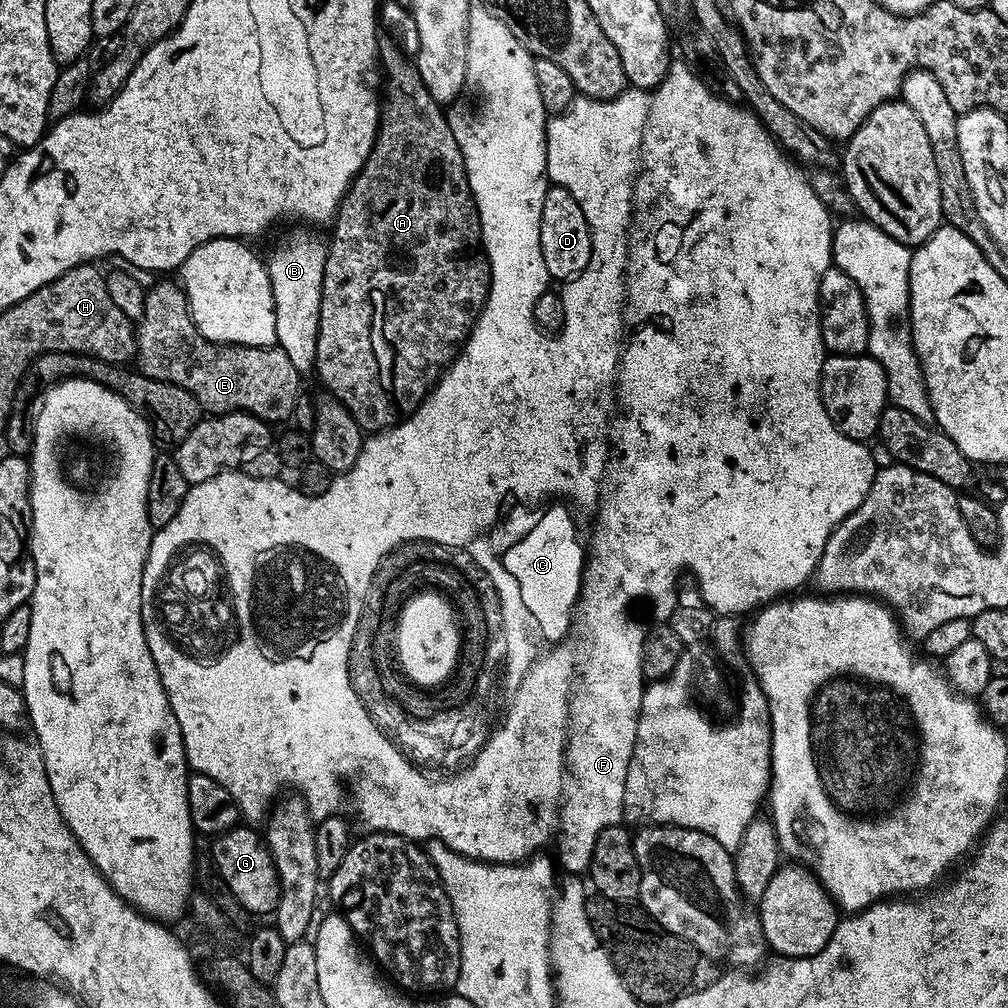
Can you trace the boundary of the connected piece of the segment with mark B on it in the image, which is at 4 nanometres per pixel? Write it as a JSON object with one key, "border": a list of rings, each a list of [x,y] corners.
{"border":[[[296,226],[296,229],[286,233],[273,246],[272,253],[266,256],[276,311],[276,344],[286,350],[290,362],[294,362],[301,374],[311,373],[316,363],[322,286],[328,257],[325,237],[320,237],[316,232],[319,231],[308,226]]]}

